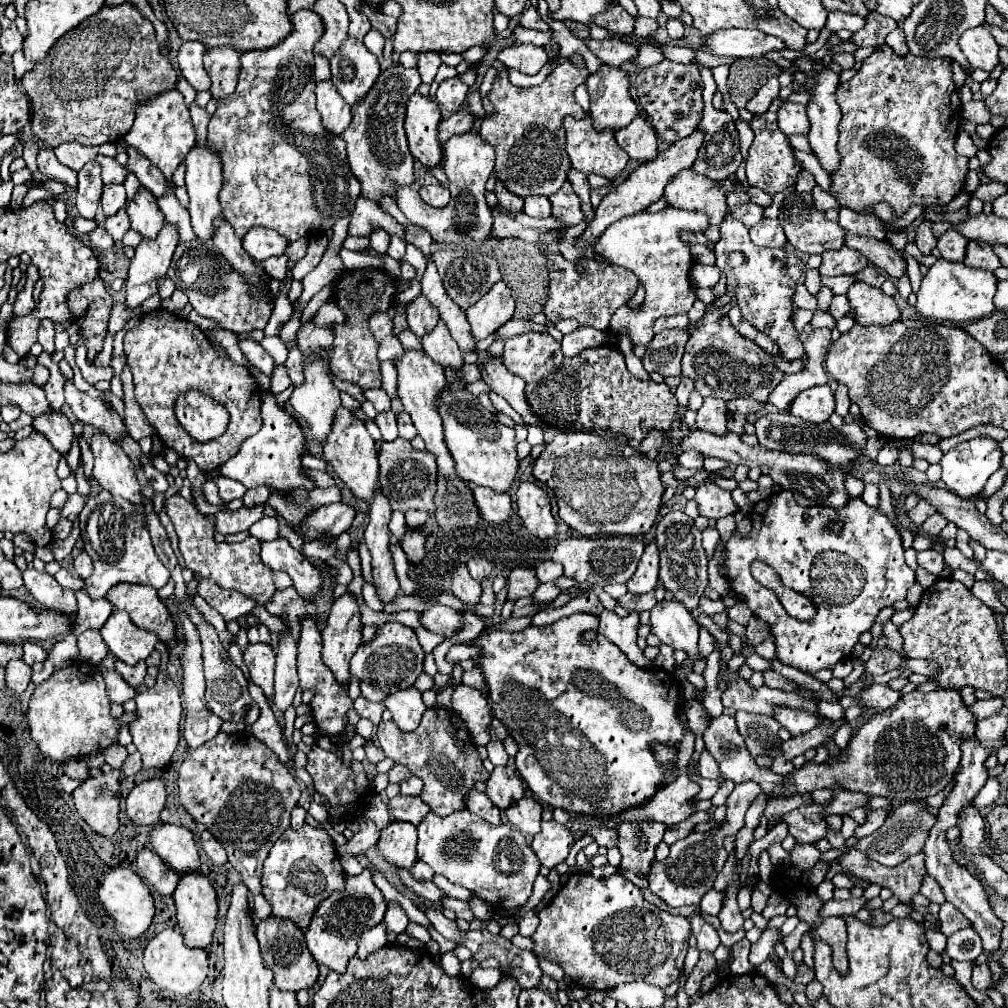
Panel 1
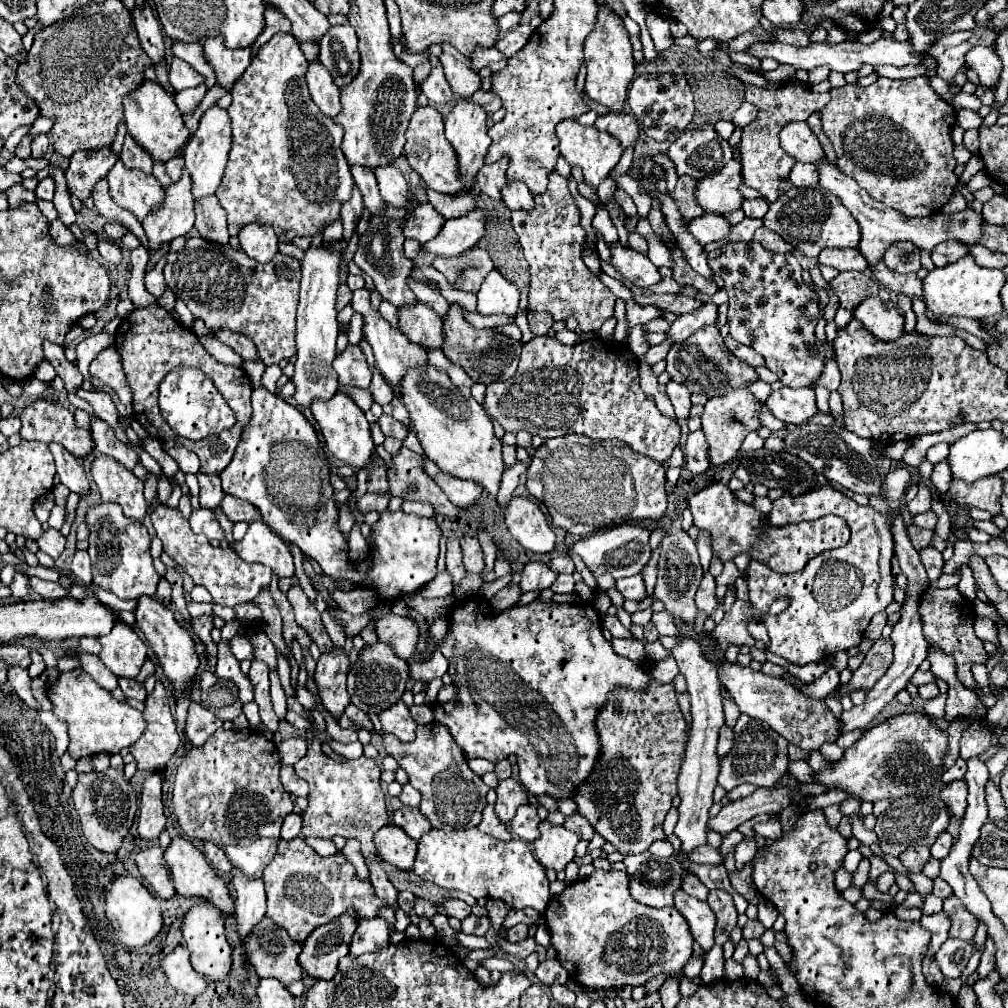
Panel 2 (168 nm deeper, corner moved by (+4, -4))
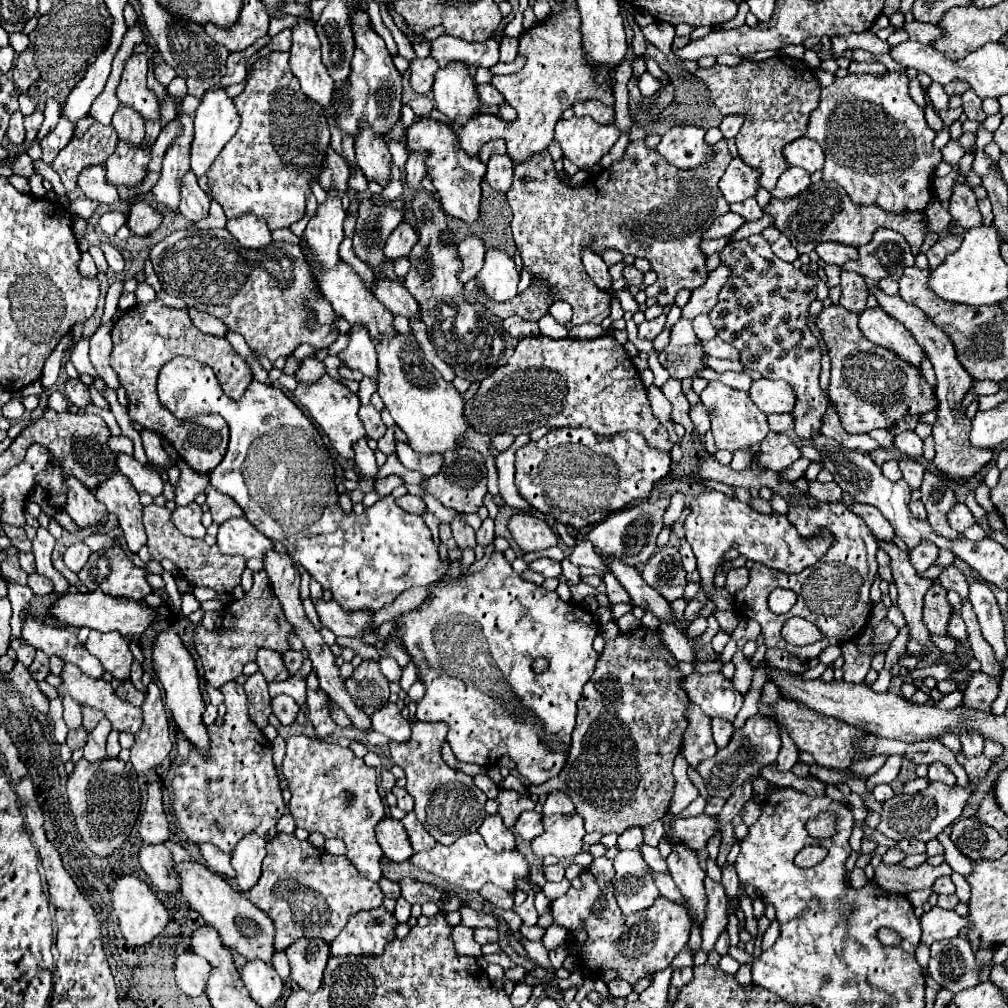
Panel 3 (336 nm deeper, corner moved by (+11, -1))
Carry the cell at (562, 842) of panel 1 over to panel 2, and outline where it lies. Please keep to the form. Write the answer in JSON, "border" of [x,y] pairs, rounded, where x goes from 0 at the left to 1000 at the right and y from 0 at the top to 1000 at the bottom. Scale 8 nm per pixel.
{"border":[[[538,814],[534,818],[536,830],[530,834],[532,852],[550,864],[560,864],[560,860],[569,852],[569,840],[575,834],[573,828],[562,824],[558,818],[548,818]]]}

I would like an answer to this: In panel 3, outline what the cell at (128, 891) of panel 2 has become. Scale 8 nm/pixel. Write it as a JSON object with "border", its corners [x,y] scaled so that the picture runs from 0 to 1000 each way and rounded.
{"border":[[[120,869],[116,871],[114,879],[110,881],[112,887],[112,901],[114,907],[118,911],[118,921],[126,933],[126,937],[130,938],[142,938],[148,937],[154,929],[158,929],[166,915],[168,915],[168,905],[164,901],[164,897],[154,889],[154,885],[138,871],[134,869]]]}

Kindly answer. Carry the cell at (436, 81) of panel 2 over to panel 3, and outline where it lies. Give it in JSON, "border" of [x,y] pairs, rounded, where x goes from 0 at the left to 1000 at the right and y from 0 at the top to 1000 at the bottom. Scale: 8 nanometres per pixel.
{"border":[[[410,58],[406,62],[406,83],[414,93],[424,93],[430,85],[430,73],[436,69],[430,58]]]}

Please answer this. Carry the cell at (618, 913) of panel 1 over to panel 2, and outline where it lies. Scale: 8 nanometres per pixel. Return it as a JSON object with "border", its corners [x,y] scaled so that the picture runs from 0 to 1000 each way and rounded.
{"border":[[[591,862],[583,872],[573,872],[563,876],[556,888],[550,888],[540,904],[540,914],[544,918],[546,936],[554,945],[556,957],[565,965],[565,971],[575,979],[585,983],[603,983],[617,981],[621,977],[641,977],[647,969],[659,965],[673,965],[683,951],[687,949],[688,932],[685,928],[681,912],[669,902],[649,902],[637,896],[631,896],[623,884],[623,870],[619,864],[597,864]]]}

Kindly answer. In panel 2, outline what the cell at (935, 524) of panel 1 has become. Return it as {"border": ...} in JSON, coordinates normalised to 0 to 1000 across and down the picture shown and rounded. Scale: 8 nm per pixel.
{"border":[[[921,507],[921,511],[909,511],[909,513],[907,513],[907,519],[909,519],[911,523],[923,525],[923,527],[929,525],[929,517],[931,517],[931,513],[929,513],[927,507]]]}

